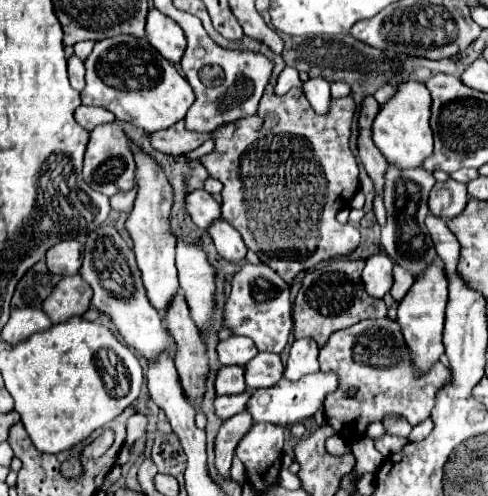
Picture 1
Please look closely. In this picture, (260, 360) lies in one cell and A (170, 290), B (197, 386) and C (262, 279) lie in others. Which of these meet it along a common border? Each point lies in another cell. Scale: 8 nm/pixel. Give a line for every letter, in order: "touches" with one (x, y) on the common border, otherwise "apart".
A: apart
B: apart
C: touches (269, 352)

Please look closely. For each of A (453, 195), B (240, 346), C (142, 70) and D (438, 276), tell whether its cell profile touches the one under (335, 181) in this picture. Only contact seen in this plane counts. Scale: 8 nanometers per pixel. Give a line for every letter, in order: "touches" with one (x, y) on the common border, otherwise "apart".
A: apart
B: apart
C: touches (166, 128)
D: apart

